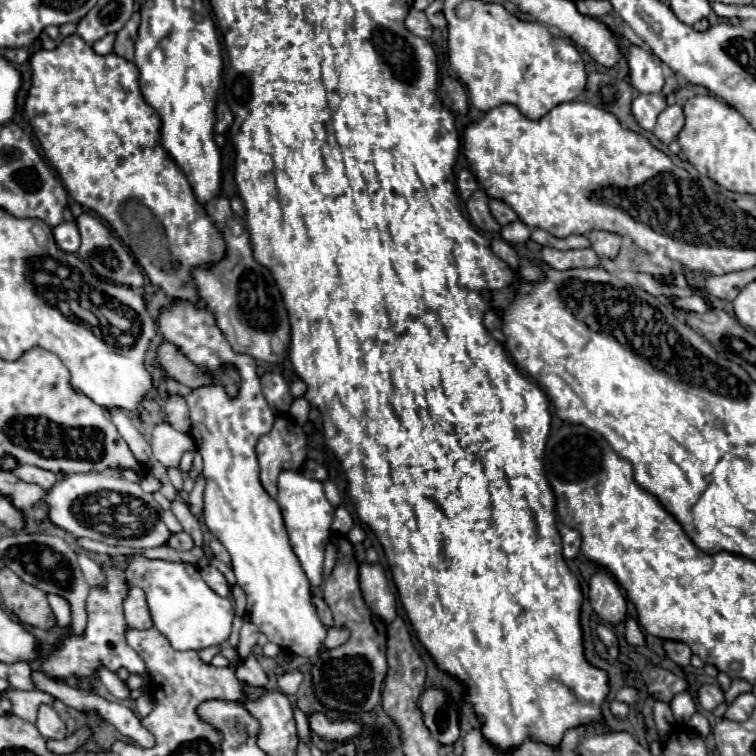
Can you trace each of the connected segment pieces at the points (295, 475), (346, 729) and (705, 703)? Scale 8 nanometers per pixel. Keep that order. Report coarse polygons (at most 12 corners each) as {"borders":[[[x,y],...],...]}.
{"borders":[[[278,476],[278,506],[308,582],[322,584],[334,506],[322,482]],[[310,716],[310,728],[324,740],[346,742],[358,724]],[[704,684],[698,702],[704,710],[714,710],[724,702],[718,684]]]}

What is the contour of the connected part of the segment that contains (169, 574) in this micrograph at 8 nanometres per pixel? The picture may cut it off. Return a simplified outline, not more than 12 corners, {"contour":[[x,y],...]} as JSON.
{"contour":[[126,556],[176,650],[230,636],[234,602],[186,562]]}

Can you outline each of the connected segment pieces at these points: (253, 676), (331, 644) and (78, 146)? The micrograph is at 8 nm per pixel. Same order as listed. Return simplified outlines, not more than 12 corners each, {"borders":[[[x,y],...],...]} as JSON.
{"borders":[[[254,654],[234,668],[234,674],[250,684],[268,684]],[[330,628],[322,648],[336,648],[348,640],[346,628]],[[78,34],[24,112],[69,198],[170,300],[222,244],[138,68]]]}

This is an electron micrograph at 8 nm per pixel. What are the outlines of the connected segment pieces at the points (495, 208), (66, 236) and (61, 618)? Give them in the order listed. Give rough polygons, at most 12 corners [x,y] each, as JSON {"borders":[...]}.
{"borders":[[[490,200],[490,212],[500,226],[518,220],[502,200]],[[76,222],[52,228],[56,244],[66,252],[78,250]],[[48,594],[48,602],[56,614],[58,626],[72,624],[70,604],[62,596]]]}

